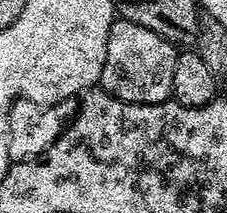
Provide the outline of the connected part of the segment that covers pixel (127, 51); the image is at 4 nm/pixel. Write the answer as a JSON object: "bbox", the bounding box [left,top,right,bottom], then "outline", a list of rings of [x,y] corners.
{"bbox":[99,18,179,103],"outline":[[[114,18],[111,33],[107,37],[107,57],[103,61],[103,73],[99,80],[100,90],[114,95],[125,103],[164,103],[173,94],[175,81],[175,61],[179,51],[170,40],[159,33],[151,33],[151,29],[143,29],[143,25],[135,25],[135,21]]]}

